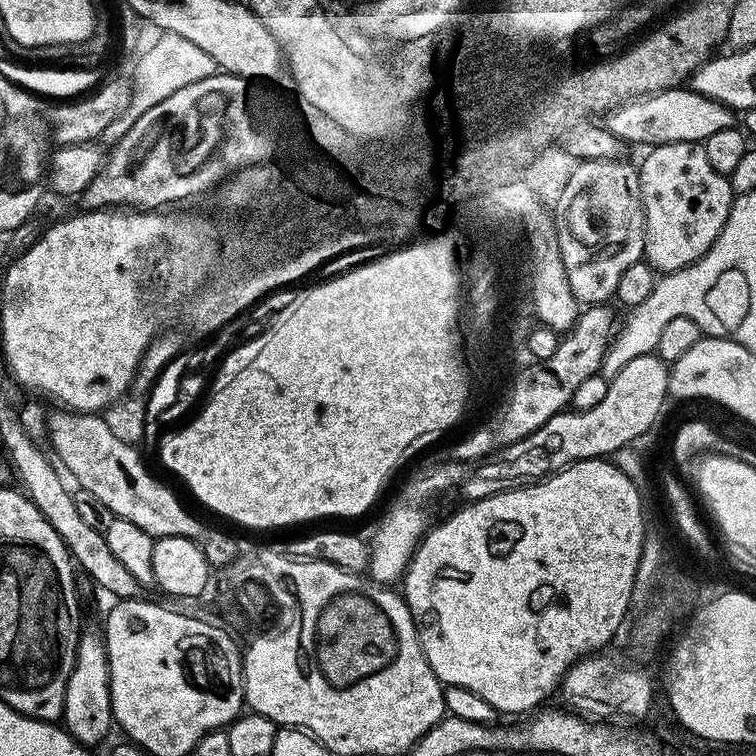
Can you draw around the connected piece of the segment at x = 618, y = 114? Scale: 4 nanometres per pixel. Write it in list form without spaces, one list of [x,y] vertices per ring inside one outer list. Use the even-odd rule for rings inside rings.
[[[681,86],[623,100],[603,115],[602,124],[625,143],[644,144],[646,148],[653,148],[680,141],[703,143],[715,131],[737,127],[738,116],[724,104]]]

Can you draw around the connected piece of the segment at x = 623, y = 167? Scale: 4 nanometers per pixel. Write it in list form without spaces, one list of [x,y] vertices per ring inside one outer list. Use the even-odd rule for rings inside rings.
[[[624,158],[613,160],[581,160],[575,165],[573,172],[570,174],[562,187],[562,196],[554,200],[554,213],[556,217],[556,226],[558,234],[558,246],[562,263],[565,267],[566,280],[569,282],[570,290],[576,296],[579,303],[584,306],[594,304],[604,304],[611,301],[618,290],[618,281],[621,280],[622,274],[629,266],[641,263],[644,254],[644,207],[640,201],[640,174],[635,163],[627,164]]]

